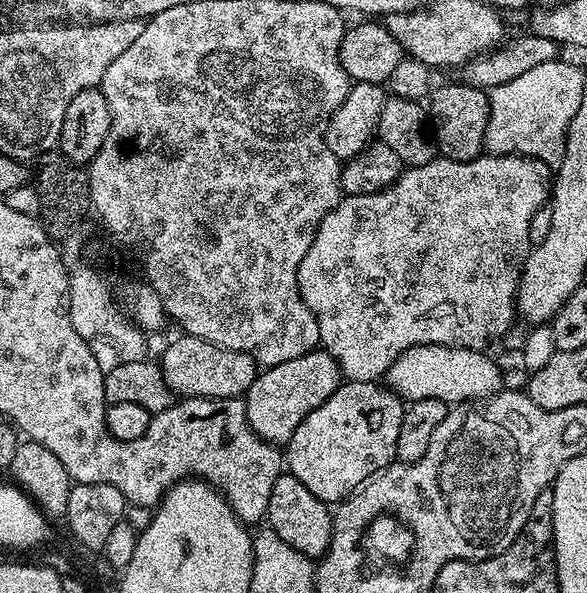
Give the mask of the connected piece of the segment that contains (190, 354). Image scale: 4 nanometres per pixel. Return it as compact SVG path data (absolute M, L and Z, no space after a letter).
M177 334L159 357L161 373L174 397L206 396L212 400L244 397L245 391L255 382L259 365L251 354L215 346L203 338Z

